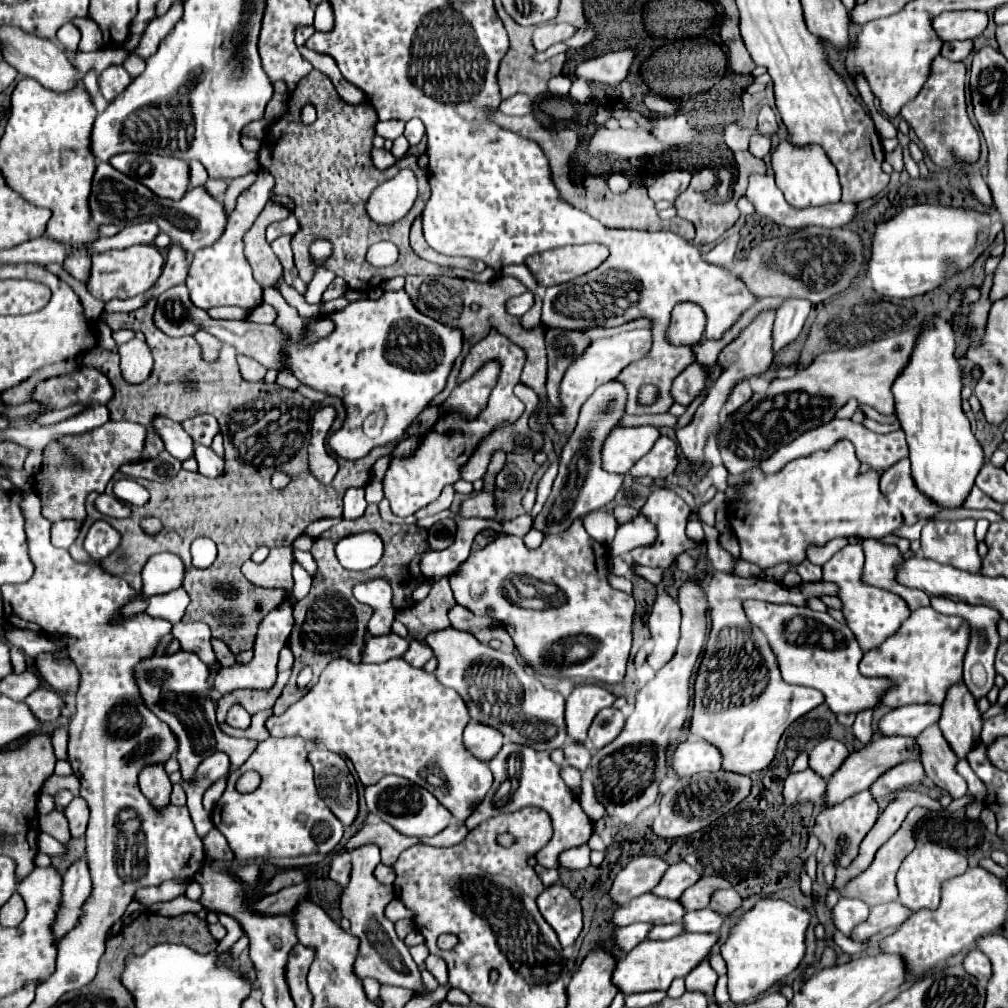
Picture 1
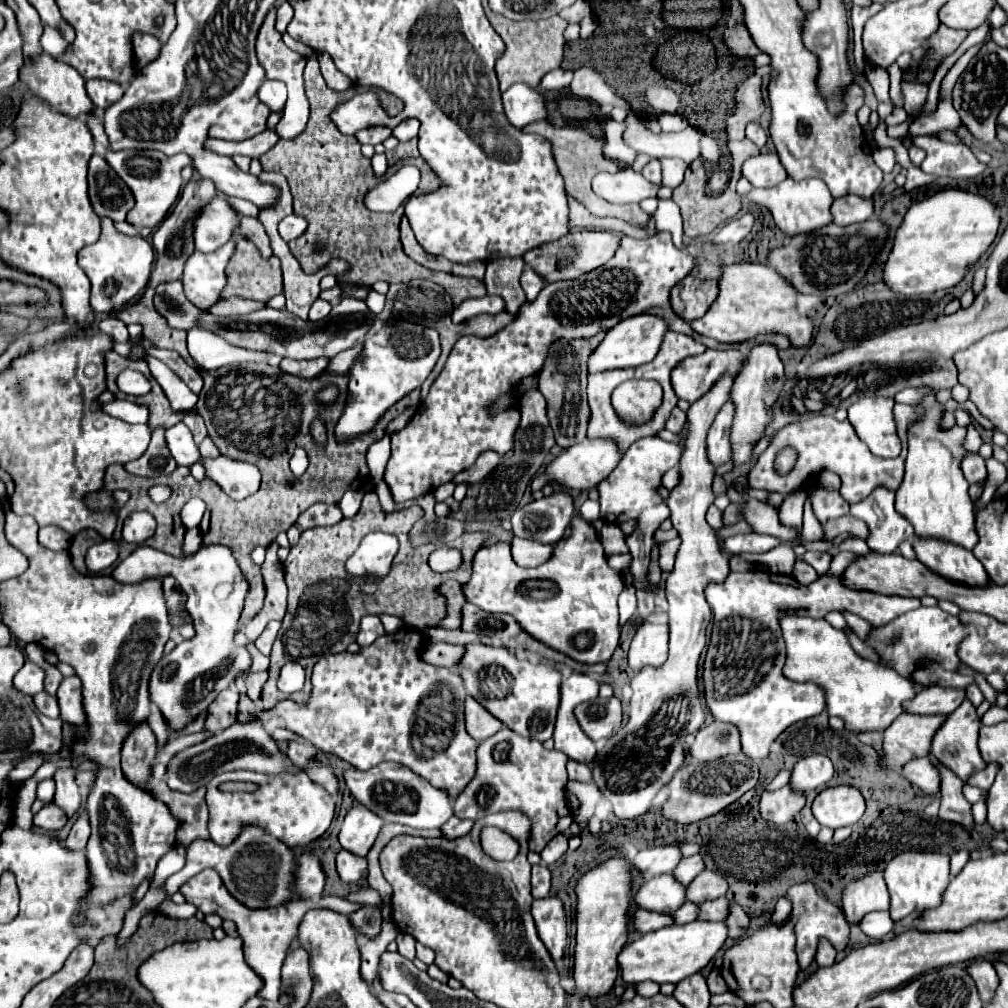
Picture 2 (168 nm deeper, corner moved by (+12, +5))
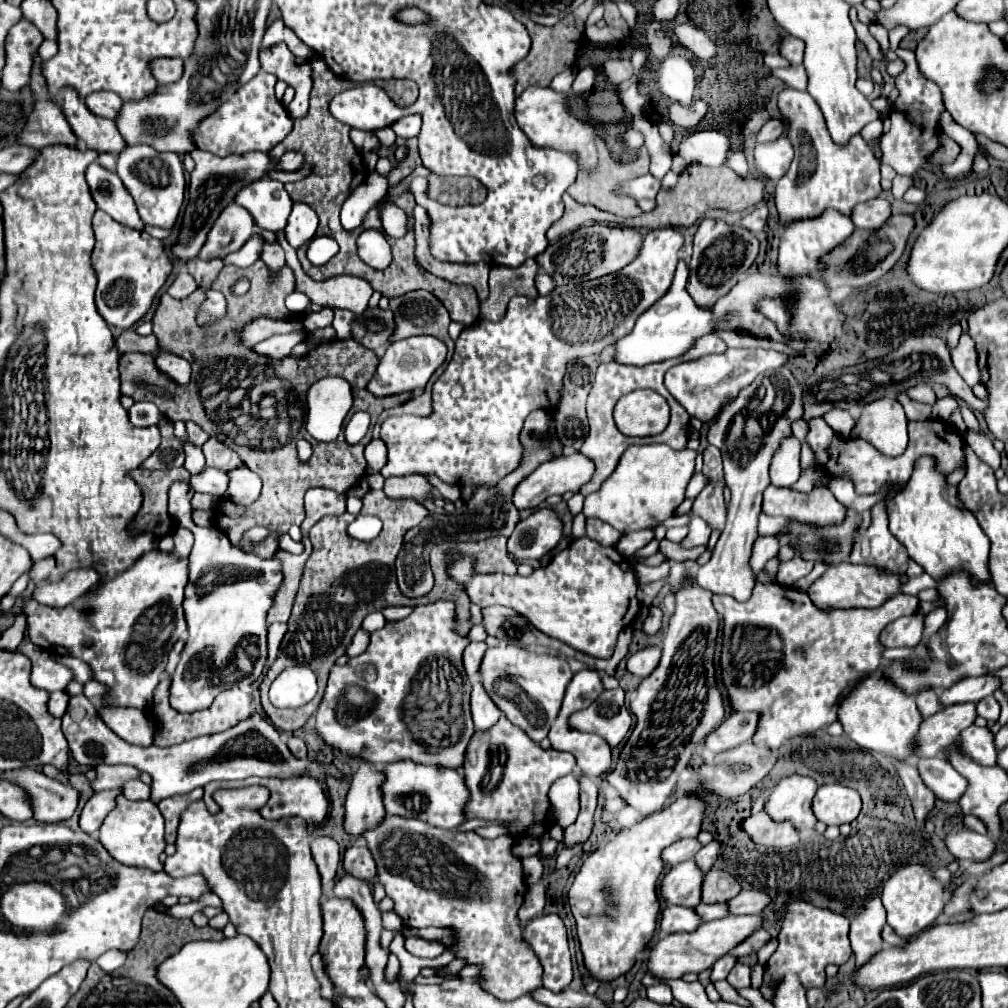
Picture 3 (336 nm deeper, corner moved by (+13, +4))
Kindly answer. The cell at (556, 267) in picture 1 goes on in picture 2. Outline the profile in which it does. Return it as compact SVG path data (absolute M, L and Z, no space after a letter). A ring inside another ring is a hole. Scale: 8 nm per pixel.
M571 231L559 241L545 243L537 249L531 249L523 255L525 265L529 265L537 275L541 275L545 281L563 281L563 279L575 279L587 271L597 269L599 265L607 263L613 257L613 251L617 249L619 235L617 233L607 233L607 231Z

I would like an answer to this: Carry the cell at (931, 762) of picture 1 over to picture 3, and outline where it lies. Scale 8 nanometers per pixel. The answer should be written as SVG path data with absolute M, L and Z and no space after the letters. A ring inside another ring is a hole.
M962 816L958 818L950 818L950 822L946 824L946 846L948 850L958 858L958 860L966 860L966 862L986 862L992 854L994 854L994 842L990 840L990 836L980 836L972 830L966 830L962 826Z

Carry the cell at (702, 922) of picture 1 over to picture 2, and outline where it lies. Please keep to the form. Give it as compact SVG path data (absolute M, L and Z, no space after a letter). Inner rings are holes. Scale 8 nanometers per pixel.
M719 897L719 899L713 899L713 901L705 901L705 903L699 905L697 919L723 921L727 917L727 905L729 905L729 901L725 897Z

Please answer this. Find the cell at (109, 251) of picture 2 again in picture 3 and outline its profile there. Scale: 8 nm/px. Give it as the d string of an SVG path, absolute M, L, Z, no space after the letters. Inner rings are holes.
M102 210L94 214L92 228L96 234L92 264L98 276L98 288L96 288L98 312L110 326L128 330L144 318L156 294L166 284L172 272L172 258L160 240L156 238L144 240L138 230L112 220Z

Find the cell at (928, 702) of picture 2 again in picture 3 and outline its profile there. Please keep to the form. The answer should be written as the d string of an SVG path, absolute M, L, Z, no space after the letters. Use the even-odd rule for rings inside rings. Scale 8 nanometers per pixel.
M978 676L978 678L964 678L958 684L954 684L948 692L940 694L940 702L944 706L956 704L956 702L976 702L986 696L992 696L1000 688L998 676Z

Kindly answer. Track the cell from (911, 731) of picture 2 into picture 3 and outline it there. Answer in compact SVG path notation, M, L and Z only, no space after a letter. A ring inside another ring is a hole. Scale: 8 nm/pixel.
M976 702L950 704L938 714L924 718L920 726L920 758L922 756L940 756L948 744L958 740L958 734L972 726L976 720Z

